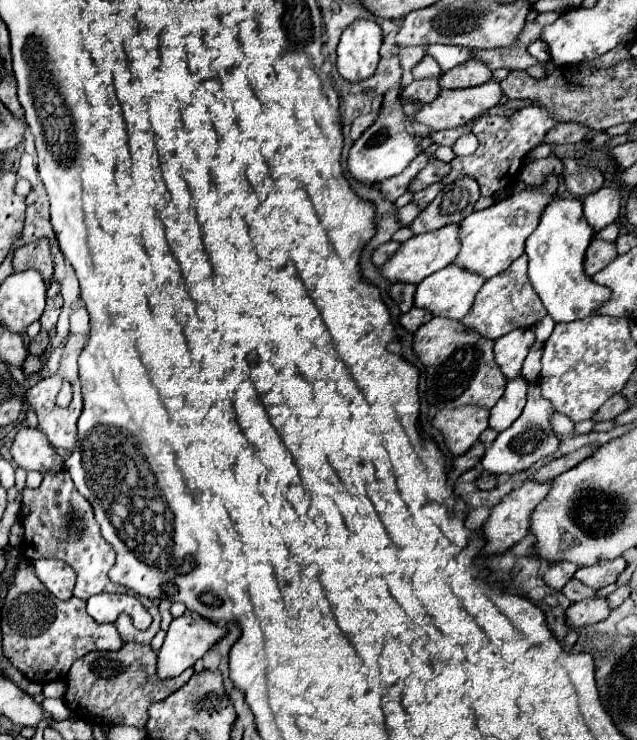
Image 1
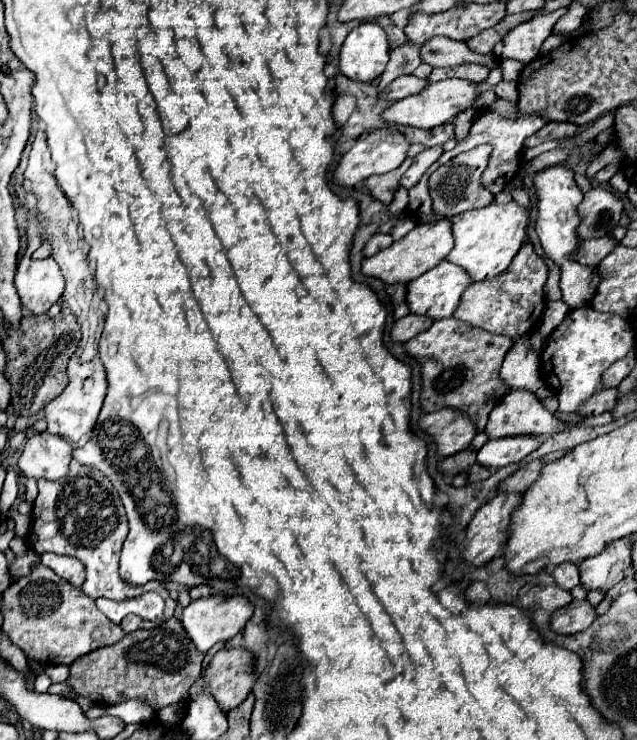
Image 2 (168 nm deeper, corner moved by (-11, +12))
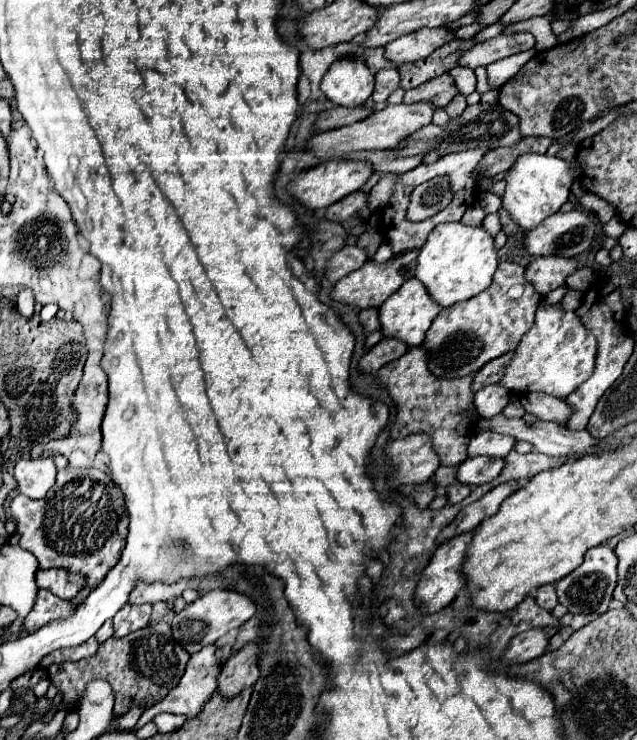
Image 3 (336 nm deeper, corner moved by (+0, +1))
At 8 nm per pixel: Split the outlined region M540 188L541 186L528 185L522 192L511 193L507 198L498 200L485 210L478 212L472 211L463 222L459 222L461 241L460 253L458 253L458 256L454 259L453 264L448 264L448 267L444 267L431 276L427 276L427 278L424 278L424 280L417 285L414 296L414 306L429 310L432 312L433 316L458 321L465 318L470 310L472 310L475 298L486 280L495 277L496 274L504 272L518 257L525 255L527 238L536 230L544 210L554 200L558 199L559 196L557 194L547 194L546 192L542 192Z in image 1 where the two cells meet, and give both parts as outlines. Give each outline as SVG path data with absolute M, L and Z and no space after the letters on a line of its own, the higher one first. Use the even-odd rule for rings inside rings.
M528 185L522 192L511 193L485 210L472 211L463 222L459 222L461 247L454 263L489 280L525 255L527 238L536 230L544 210L559 197L542 192L540 188Z
M456 263L448 264L448 267L427 276L417 285L414 306L429 310L433 316L462 320L472 310L475 298L485 282L485 278L476 272L466 270Z

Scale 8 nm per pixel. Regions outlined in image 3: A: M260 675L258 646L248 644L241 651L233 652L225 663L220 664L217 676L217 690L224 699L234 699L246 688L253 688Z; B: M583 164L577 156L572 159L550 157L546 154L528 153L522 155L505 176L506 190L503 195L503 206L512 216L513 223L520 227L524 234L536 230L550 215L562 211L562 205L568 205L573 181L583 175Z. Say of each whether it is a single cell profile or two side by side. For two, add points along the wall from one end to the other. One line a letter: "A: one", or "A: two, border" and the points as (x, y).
A: one
B: one

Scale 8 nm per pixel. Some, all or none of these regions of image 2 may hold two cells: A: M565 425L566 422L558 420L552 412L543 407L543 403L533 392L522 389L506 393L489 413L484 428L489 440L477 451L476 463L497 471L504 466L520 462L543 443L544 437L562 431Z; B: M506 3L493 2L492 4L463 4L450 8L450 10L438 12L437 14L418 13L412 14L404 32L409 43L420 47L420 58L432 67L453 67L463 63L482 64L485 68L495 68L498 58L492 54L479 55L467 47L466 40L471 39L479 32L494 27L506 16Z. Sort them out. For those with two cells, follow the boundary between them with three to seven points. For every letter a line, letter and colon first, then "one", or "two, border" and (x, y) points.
A: two, border (543, 437), (540, 435), (513, 435), (489, 440)
B: two, border (465, 42), (437, 35), (431, 37), (420, 47)

